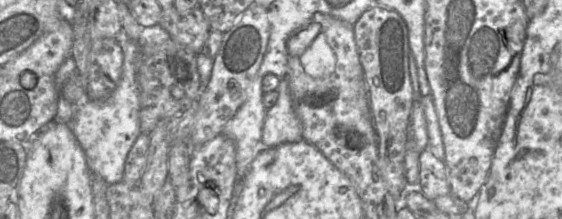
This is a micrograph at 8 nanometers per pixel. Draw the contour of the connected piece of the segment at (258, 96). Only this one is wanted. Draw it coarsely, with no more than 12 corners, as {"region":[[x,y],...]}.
{"region":[[263,75],[222,132],[235,144],[238,179],[246,180],[262,143],[267,112]]}

